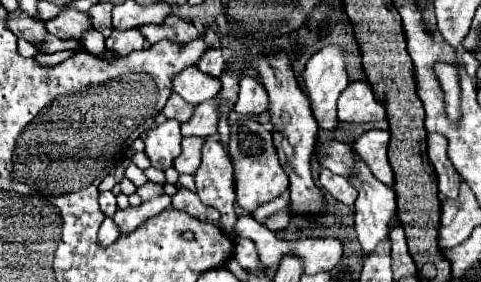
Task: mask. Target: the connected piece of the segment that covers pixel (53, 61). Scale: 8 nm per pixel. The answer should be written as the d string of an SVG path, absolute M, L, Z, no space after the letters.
M62 51L62 53L54 53L54 55L48 55L48 53L38 53L36 55L36 61L44 67L56 67L60 65L62 61L66 61L70 57L70 51Z

